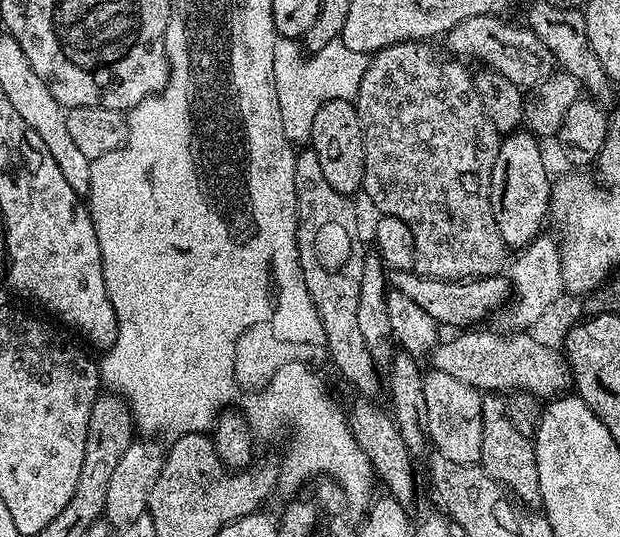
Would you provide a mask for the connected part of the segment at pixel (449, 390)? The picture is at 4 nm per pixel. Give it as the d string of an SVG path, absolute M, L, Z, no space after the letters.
M431 369L424 372L425 415L427 416L427 436L434 452L445 459L453 459L453 463L473 465L481 455L481 427L483 416L481 407L483 397L480 390L469 383L461 383L461 379L453 379L453 375L445 375L445 371Z

